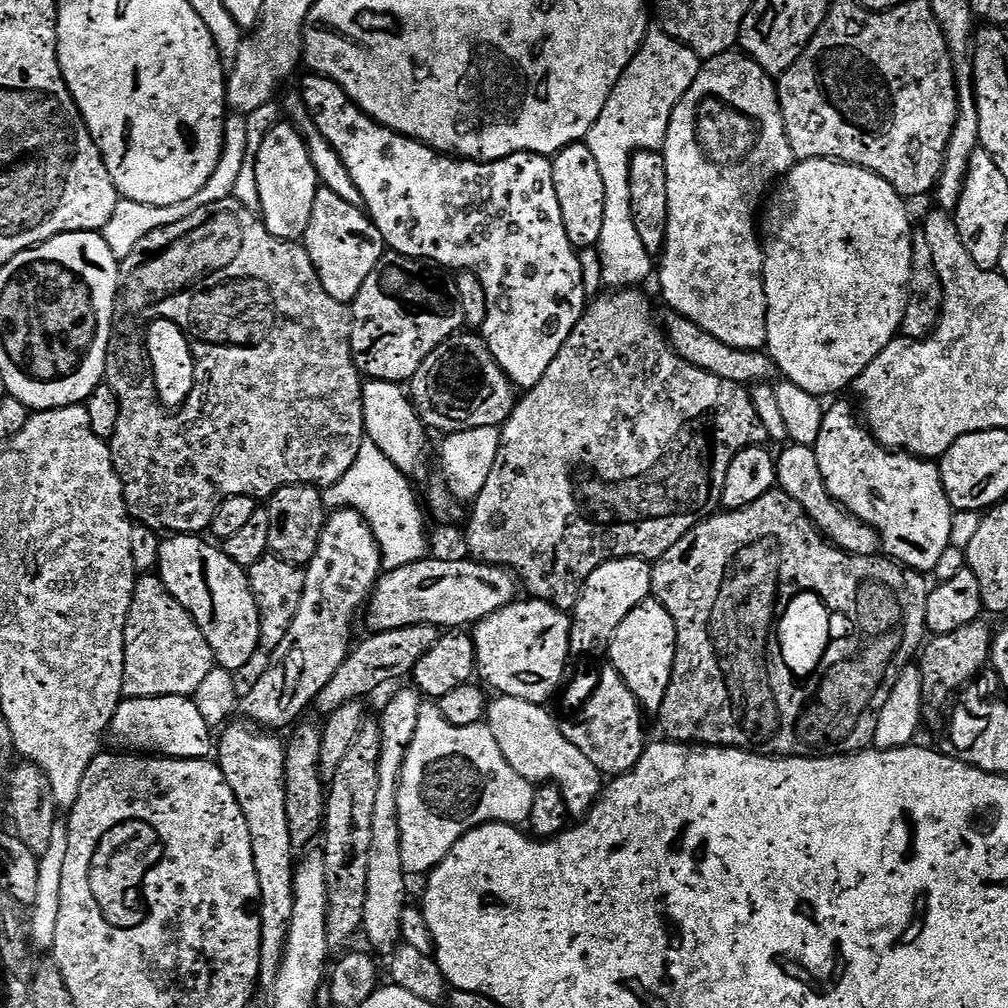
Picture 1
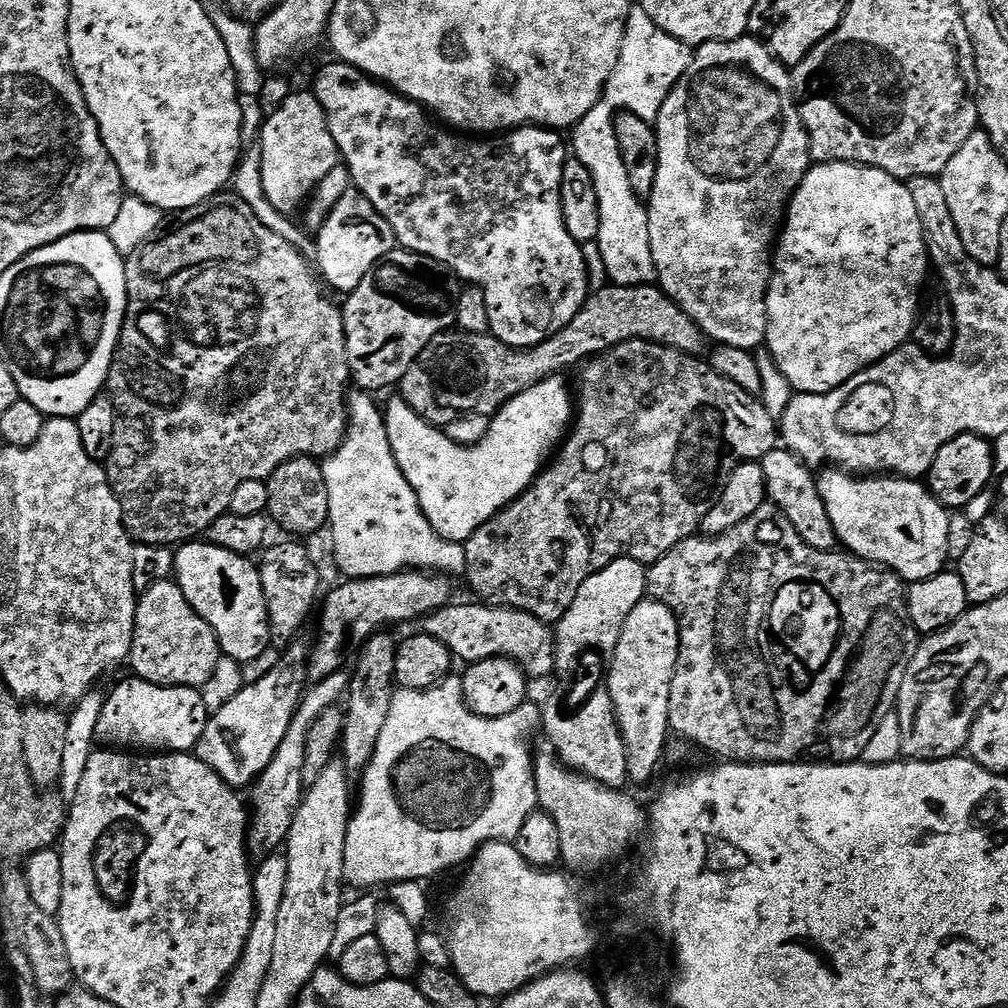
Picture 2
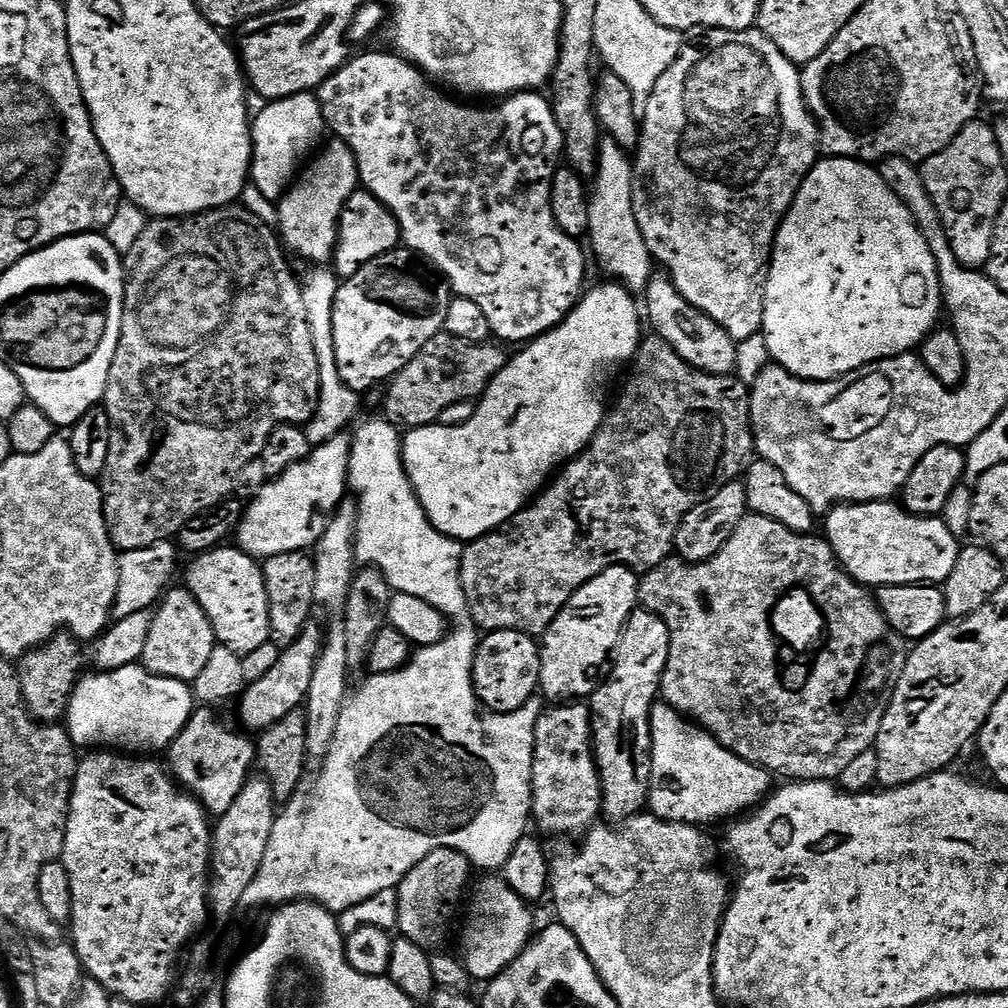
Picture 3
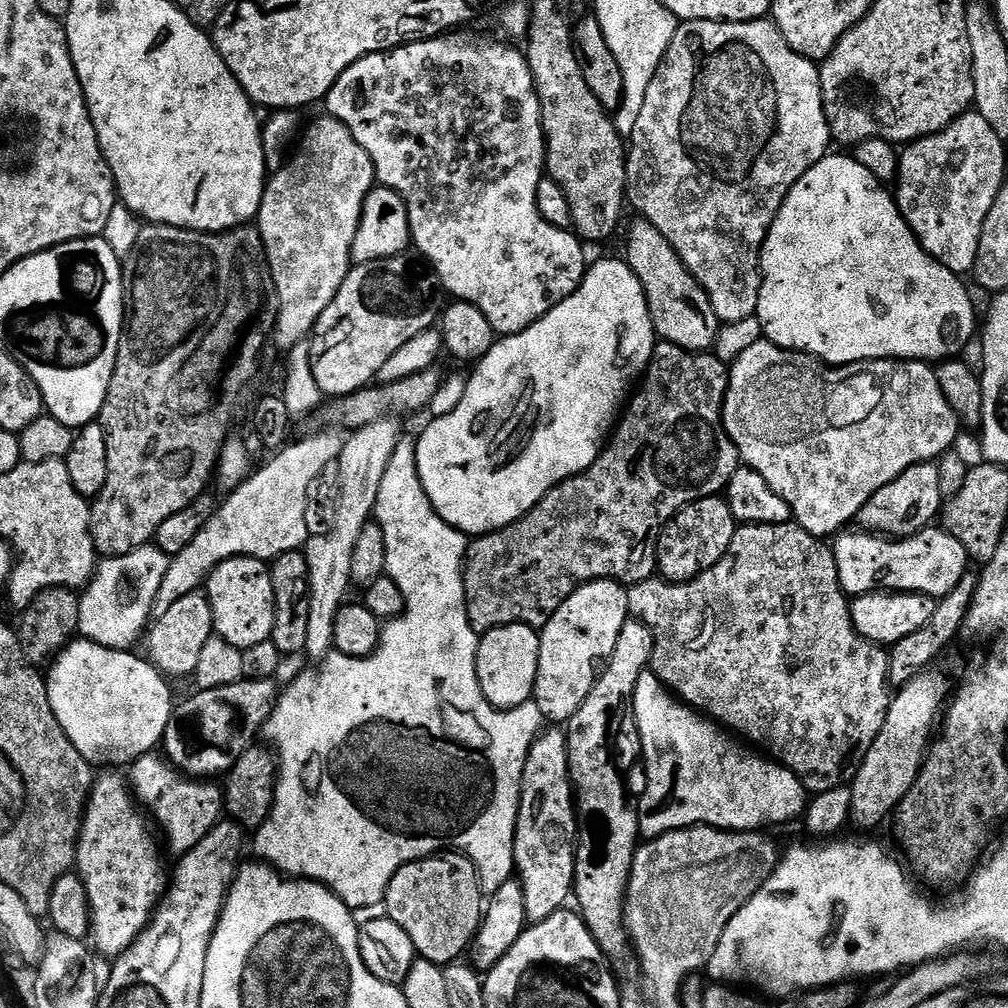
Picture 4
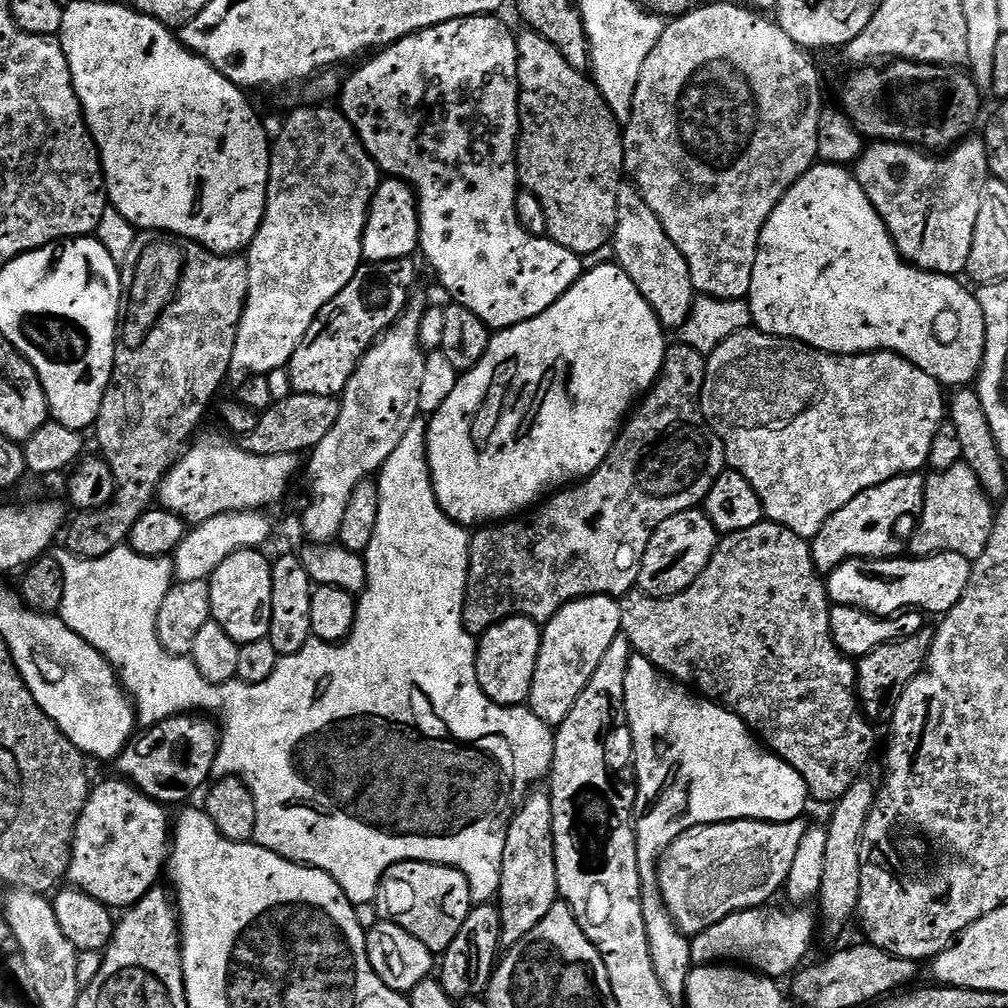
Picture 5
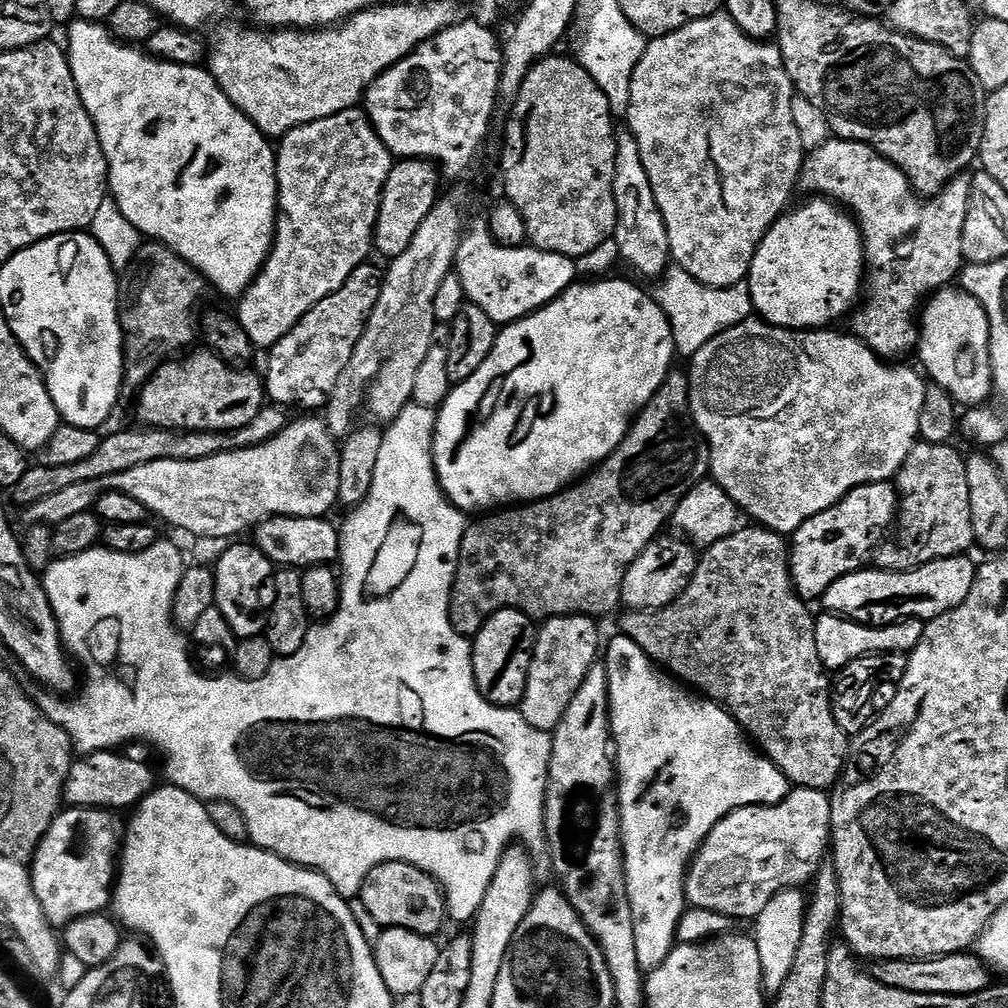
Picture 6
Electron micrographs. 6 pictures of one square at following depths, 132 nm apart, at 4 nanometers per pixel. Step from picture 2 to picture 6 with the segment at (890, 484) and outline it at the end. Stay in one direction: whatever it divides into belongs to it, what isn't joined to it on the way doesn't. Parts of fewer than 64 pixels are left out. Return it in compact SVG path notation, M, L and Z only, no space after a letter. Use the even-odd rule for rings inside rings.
M961 554L948 556L945 560L931 560L930 563L923 564L921 568L912 568L908 572L885 572L883 570L851 572L838 578L838 582L834 582L834 586L830 586L830 590L826 590L822 604L828 607L825 609L829 613L844 616L847 620L857 620L860 624L883 626L903 622L909 618L927 622L935 616L941 616L954 610L963 602L966 594L970 594L970 586L974 586L978 567L977 561L972 561L970 557L971 555Z

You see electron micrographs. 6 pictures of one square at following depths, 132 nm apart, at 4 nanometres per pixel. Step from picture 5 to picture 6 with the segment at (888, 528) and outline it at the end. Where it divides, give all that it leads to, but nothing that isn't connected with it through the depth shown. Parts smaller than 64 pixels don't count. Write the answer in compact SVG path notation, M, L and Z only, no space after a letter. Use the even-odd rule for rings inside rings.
M895 483L863 484L847 492L830 510L814 514L790 536L790 571L792 587L801 600L819 601L842 578L861 571L881 547L880 539L888 527L893 527L898 516L898 493Z

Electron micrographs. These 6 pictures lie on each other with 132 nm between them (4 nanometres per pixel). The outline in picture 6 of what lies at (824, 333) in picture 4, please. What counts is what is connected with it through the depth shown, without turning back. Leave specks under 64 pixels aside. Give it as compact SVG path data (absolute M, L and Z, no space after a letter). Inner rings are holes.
M808 198L801 208L795 208L785 211L780 219L775 220L772 229L762 238L746 283L755 315L759 319L779 328L824 330L835 325L832 323L844 315L845 319L861 299L860 287L863 289L866 284L864 233L855 219L835 200ZM949 286L941 288L923 305L922 319L918 324L920 330L918 353L920 352L920 360L924 363L925 369L923 368L923 371L926 373L927 379L935 387L948 393L960 406L983 405L987 401L984 399L987 396L989 399L994 392L989 337L984 334L979 336L976 333L976 310L978 312L978 303L971 294L964 291L960 286Z

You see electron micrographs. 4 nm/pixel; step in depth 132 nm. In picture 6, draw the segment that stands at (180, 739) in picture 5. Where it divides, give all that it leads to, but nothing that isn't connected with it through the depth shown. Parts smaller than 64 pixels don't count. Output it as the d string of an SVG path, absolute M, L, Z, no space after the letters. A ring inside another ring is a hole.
M137 742L101 752L90 752L73 759L64 787L64 804L74 808L135 809L158 784L156 772L152 769L151 755L153 753L149 745Z

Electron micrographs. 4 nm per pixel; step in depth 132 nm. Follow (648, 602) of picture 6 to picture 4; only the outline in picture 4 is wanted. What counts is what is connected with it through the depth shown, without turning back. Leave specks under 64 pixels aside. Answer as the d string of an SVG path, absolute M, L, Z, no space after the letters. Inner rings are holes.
M723 495L707 496L688 504L660 534L656 544L656 572L669 584L685 584L724 557L737 527Z

